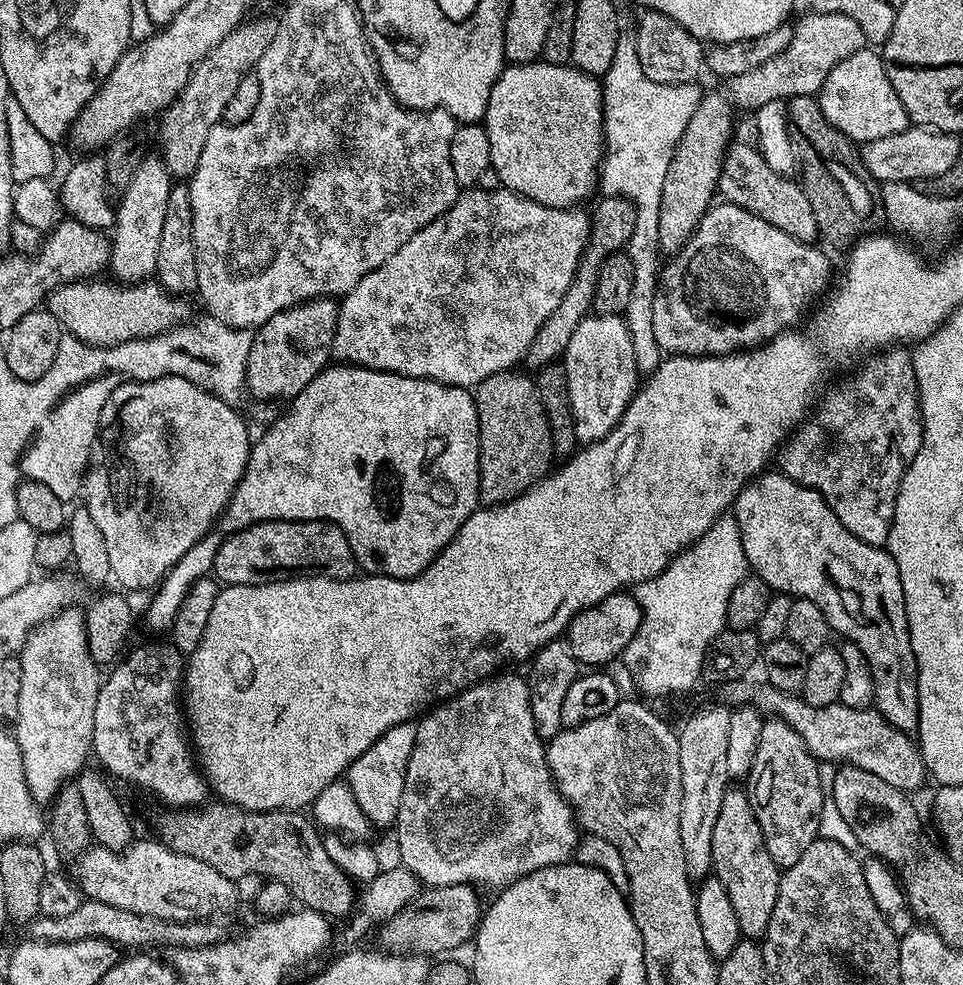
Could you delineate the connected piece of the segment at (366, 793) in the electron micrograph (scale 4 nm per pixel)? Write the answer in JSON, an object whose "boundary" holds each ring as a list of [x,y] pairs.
{"boundary":[[[409,722],[390,726],[386,734],[366,750],[346,773],[346,783],[354,794],[354,802],[368,819],[369,825],[391,829],[398,818],[398,806],[402,806],[402,790],[406,786],[406,766],[410,766],[410,754],[414,754],[414,738],[416,737],[416,724]]]}

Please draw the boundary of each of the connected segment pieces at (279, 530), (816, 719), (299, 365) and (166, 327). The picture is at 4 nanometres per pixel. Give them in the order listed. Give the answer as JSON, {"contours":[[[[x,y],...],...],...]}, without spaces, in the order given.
{"contours":[[[[263,520],[257,524],[251,524],[246,530],[236,532],[233,536],[224,536],[221,539],[220,549],[217,550],[212,563],[212,572],[215,579],[224,586],[230,584],[271,584],[274,580],[291,580],[294,576],[325,576],[331,580],[351,580],[357,575],[358,565],[356,555],[350,550],[350,542],[346,538],[346,534],[336,524],[330,524],[326,520]]],[[[735,680],[733,684],[723,685],[723,703],[728,706],[744,706],[749,702],[751,707],[768,718],[785,720],[802,738],[805,748],[817,761],[847,762],[862,770],[870,770],[882,778],[882,782],[890,782],[899,792],[912,794],[926,780],[923,751],[911,735],[900,732],[875,707],[854,710],[839,702],[830,706],[810,706],[799,695],[778,690],[774,685],[764,682],[761,688],[752,689],[748,682]]],[[[332,298],[308,300],[274,314],[255,329],[246,366],[247,395],[256,400],[284,400],[296,396],[329,363],[340,309]]],[[[104,278],[78,280],[64,284],[60,288],[56,288],[52,291],[50,295],[50,310],[54,314],[54,318],[58,318],[60,327],[64,329],[67,335],[77,336],[82,342],[93,344],[96,348],[109,348],[115,344],[121,344],[122,342],[130,342],[131,340],[141,340],[142,338],[157,336],[163,332],[168,332],[171,328],[179,328],[181,324],[189,319],[187,304],[189,301],[179,296],[173,296],[172,293],[166,291],[166,289],[158,282],[111,282],[112,284],[107,284],[107,282],[102,279]]]]}

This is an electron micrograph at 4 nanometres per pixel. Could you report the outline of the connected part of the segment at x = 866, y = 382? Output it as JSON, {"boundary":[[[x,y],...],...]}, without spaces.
{"boundary":[[[893,346],[865,359],[844,379],[836,382],[841,384],[833,383],[833,388],[823,393],[806,422],[785,439],[778,452],[778,468],[794,482],[822,494],[830,510],[838,514],[838,522],[842,522],[850,534],[867,544],[884,546],[888,542],[904,472],[910,462],[914,462],[924,441],[912,352],[904,346]]]}

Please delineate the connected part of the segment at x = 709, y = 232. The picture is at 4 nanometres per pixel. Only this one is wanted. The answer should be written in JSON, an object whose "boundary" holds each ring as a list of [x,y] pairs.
{"boundary":[[[727,202],[713,203],[684,249],[663,265],[658,277],[654,298],[654,338],[661,353],[726,356],[759,348],[780,332],[795,329],[833,279],[829,253],[823,247],[816,247],[815,243],[803,244],[798,238],[790,238],[790,234],[778,230],[778,226],[770,226],[770,222],[764,222],[738,206]]]}

